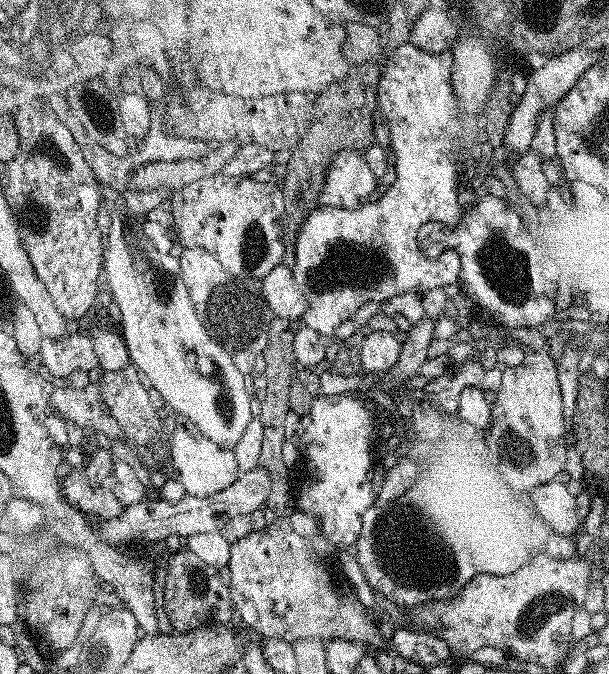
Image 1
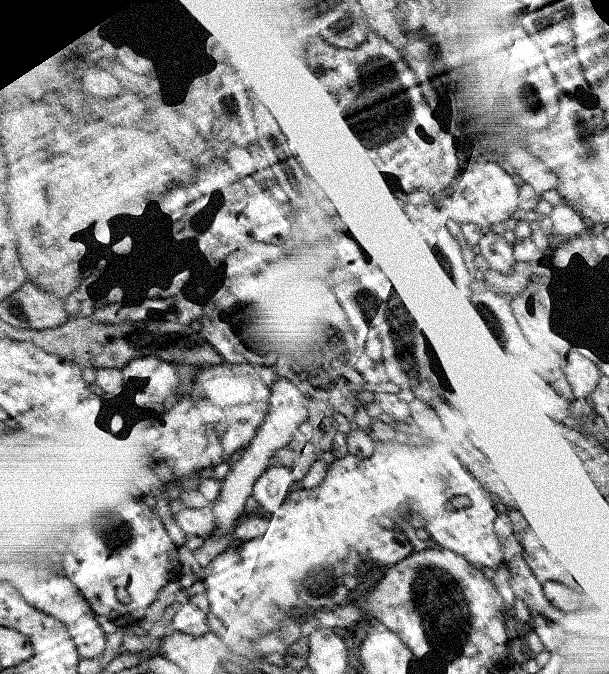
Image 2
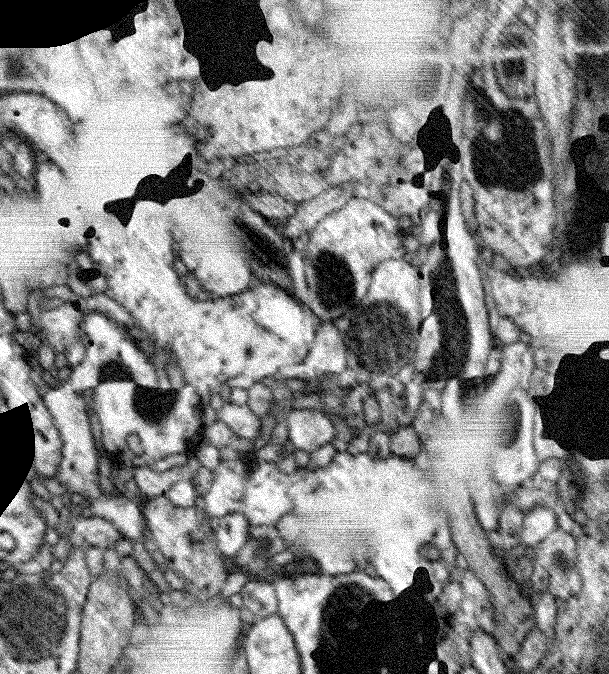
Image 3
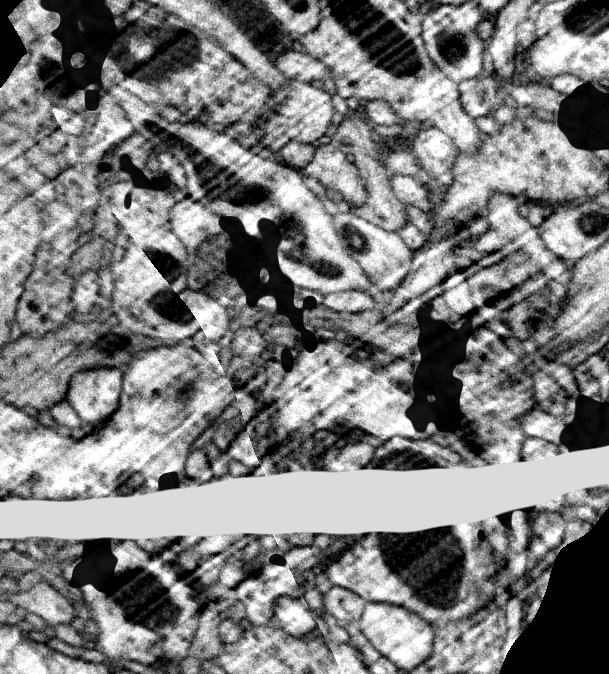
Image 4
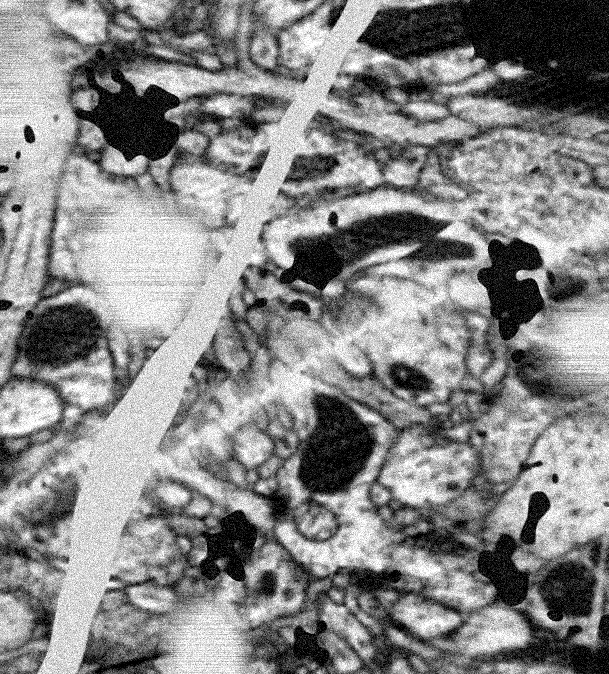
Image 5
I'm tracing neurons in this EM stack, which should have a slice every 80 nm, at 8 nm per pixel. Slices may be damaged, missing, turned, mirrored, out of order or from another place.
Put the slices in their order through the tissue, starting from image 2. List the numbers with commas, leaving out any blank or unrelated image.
2, 3, 4, 1, 5

